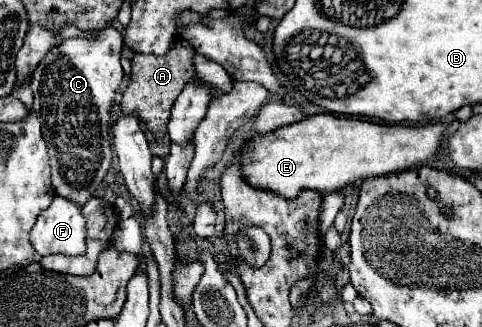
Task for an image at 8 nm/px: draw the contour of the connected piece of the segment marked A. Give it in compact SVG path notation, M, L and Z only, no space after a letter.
M178 40L174 48L166 56L154 56L154 54L136 54L132 60L132 74L128 80L128 88L122 96L122 114L134 114L140 120L140 128L146 134L148 146L154 156L168 156L170 152L170 138L166 132L166 124L170 118L170 110L178 94L182 92L184 84L190 82L196 76L196 70L192 66L196 50L184 40Z

